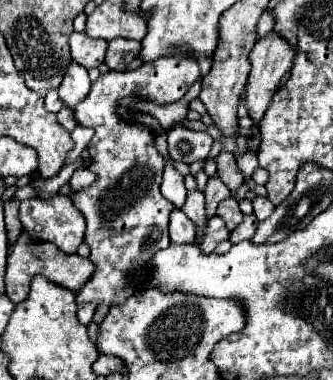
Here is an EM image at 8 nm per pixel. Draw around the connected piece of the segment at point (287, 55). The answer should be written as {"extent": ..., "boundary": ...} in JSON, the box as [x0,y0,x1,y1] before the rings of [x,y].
{"extent":[246,31,294,123],"boundary":[[[270,31],[268,35],[260,37],[256,41],[256,45],[252,47],[250,51],[250,63],[252,63],[252,71],[250,71],[250,77],[248,77],[248,85],[246,85],[246,107],[250,111],[250,117],[254,123],[260,123],[260,119],[264,117],[264,111],[268,107],[268,103],[272,101],[272,95],[274,91],[278,89],[280,85],[280,79],[290,71],[292,67],[292,59],[294,59],[294,47],[278,37],[278,33]]]}

